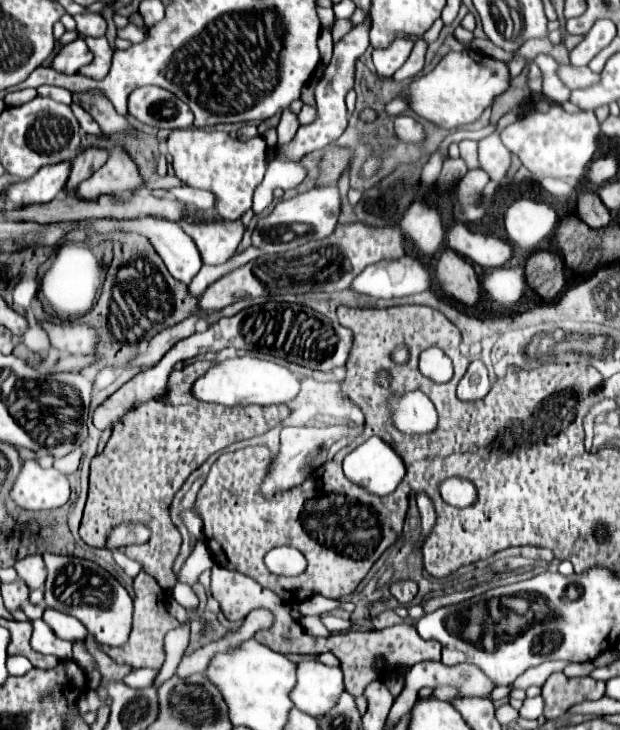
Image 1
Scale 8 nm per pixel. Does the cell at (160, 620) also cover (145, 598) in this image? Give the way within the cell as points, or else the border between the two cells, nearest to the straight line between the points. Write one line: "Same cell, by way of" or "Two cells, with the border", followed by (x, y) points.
Same cell, by way of (147, 612)

